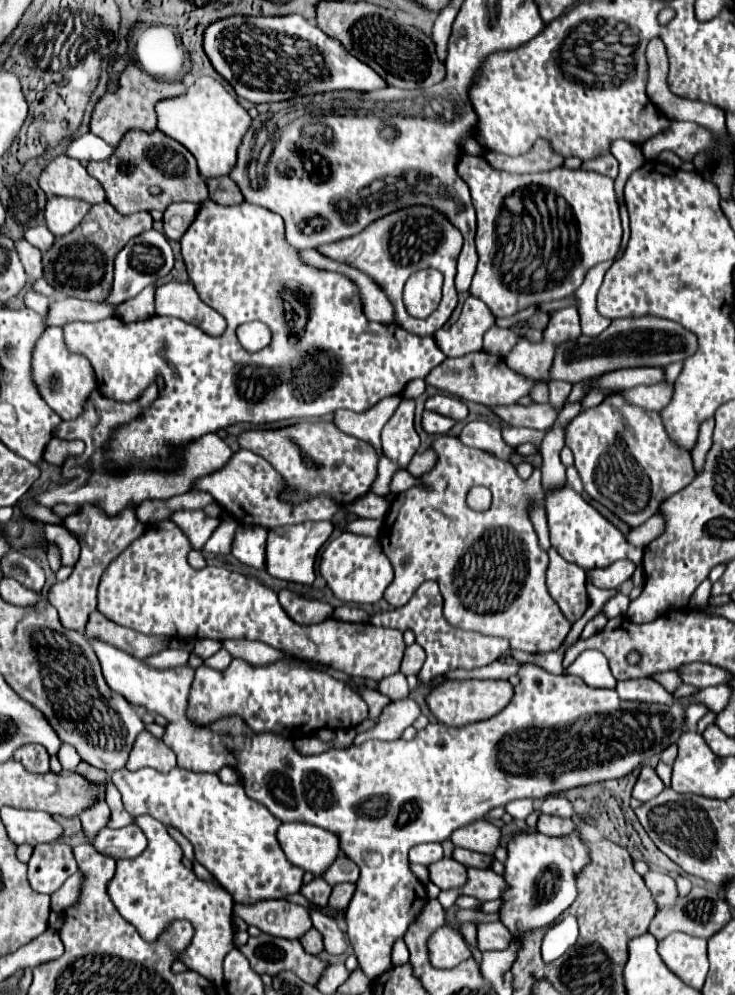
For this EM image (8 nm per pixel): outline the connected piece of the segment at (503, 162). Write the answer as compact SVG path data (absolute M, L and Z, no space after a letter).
M537 139L537 143L531 147L527 155L517 155L509 157L497 151L487 149L483 153L483 159L497 171L507 171L507 173L537 173L537 171L549 171L555 167L561 167L565 157L555 153L551 143L545 139Z

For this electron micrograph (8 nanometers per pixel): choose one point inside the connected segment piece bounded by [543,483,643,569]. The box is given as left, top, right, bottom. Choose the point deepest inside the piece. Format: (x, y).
(582, 535)

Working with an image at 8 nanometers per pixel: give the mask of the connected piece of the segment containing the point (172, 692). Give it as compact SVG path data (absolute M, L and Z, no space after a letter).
M89 639L97 657L99 657L99 663L101 663L101 669L103 669L103 677L107 681L107 685L121 693L131 705L139 705L139 707L145 707L147 711L151 713L157 713L161 717L167 719L167 725L165 725L165 733L163 733L163 743L167 747L171 747L177 755L177 767L181 769L187 769L187 771L195 771L195 773L217 773L221 767L231 767L239 773L241 777L241 785L247 793L247 797L259 801L261 805L265 805L279 821L287 823L287 821L305 821L305 823L313 823L333 835L337 835L339 839L339 847L341 851L357 863L361 875L359 875L359 881L357 881L357 891L347 907L347 939L349 939L349 945L353 947L355 951L355 957L359 959L359 967L361 971L369 977L369 979L377 979L379 975L383 975L385 971L391 969L391 947L397 939L401 939L407 931L407 927L411 925L411 921L415 919L415 915L419 913L419 907L423 907L423 903L427 901L427 893L425 893L425 887L419 883L419 879L411 873L409 869L409 861L407 861L407 851L417 845L417 843L439 843L439 841L445 841L451 837L451 833L459 827L465 827L467 823L473 823L477 819L483 819L493 807L501 807L505 805L507 801L511 799L545 799L547 795L551 793L559 793L559 791L565 791L565 789L573 789L573 787L579 787L579 785L587 785L587 783L597 783L597 781L607 781L607 779L619 779L619 777L625 777L627 773L631 773L639 763L647 761L649 757L653 755L659 755L667 745L675 743L679 737L681 737L681 729L683 729L683 707L681 705L671 705L671 707L663 707L663 705L657 705L657 703L639 703L639 701L621 701L617 691L613 689L595 689L595 687L589 687L585 685L583 679L575 677L575 675L553 675L553 673L547 673L545 669L537 667L537 665L521 665L519 669L519 677L521 677L521 683L515 687L515 695L511 699L511 703L499 711L495 717L491 719L485 719L485 721L477 721L477 723L471 723L471 725L465 725L465 727L459 727L459 729L453 729L453 727L447 727L443 723L429 723L425 729L417 731L415 739L411 741L403 741L403 739L397 739L397 741L365 741L361 745L351 745L349 749L339 749L339 751L327 751L327 753L321 753L321 755L301 755L293 741L283 737L283 735L277 735L277 733L257 733L253 729L247 727L247 723L243 723L243 719L239 715L233 715L233 717L225 717L225 719L217 719L209 725L197 725L195 721L191 721L187 717L187 703L189 703L189 689L191 689L191 683L193 683L193 669L189 665L183 665L183 667L173 667L173 669L153 669L149 667L147 663L143 663L141 659L135 659L131 655L127 655L125 651L119 651L115 647L107 647L105 643L99 643L97 639Z

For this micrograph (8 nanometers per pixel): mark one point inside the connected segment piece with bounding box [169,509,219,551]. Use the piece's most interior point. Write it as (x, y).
(198, 527)

